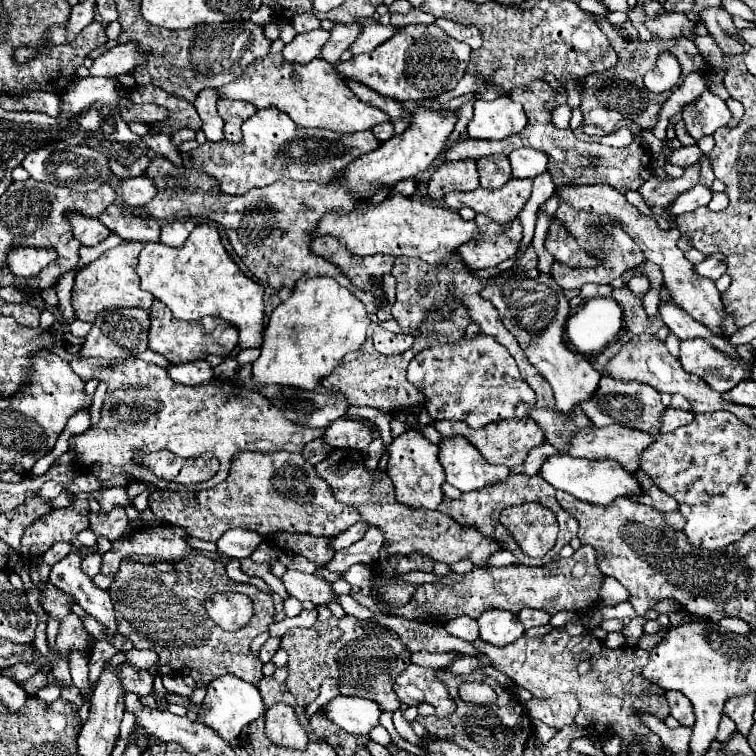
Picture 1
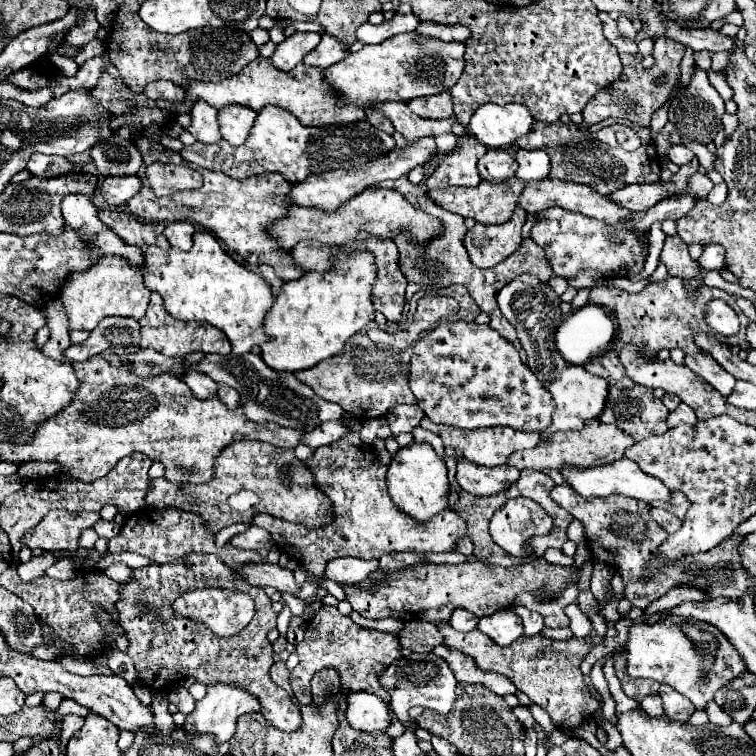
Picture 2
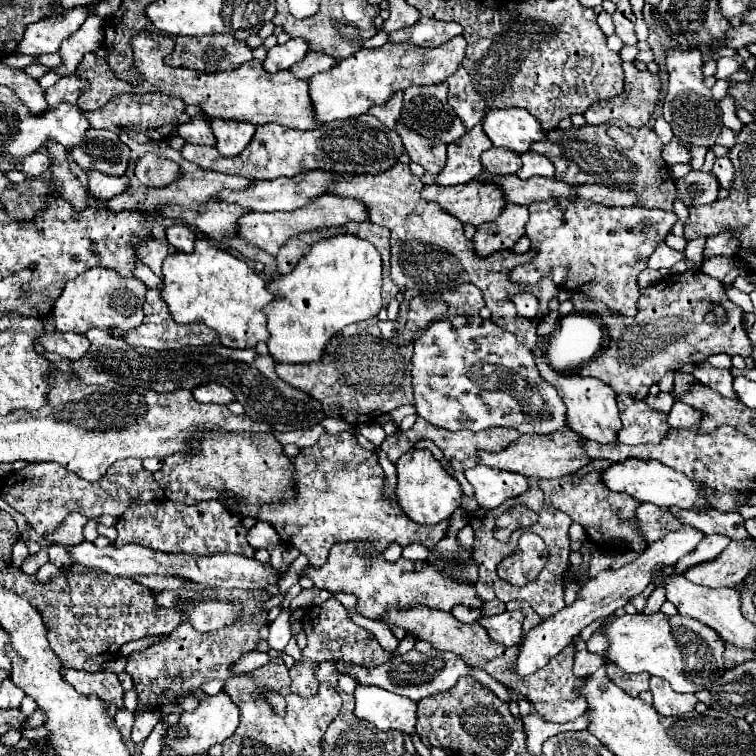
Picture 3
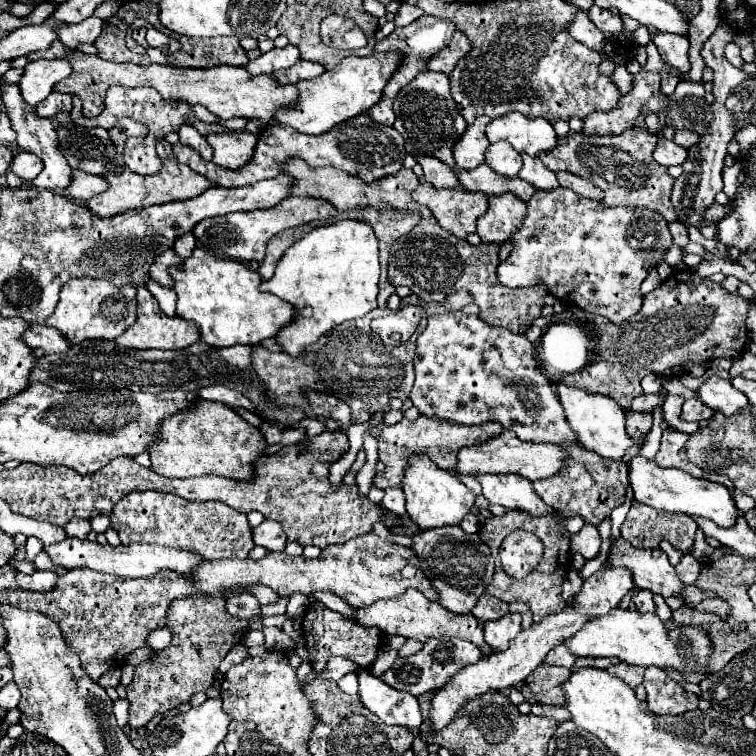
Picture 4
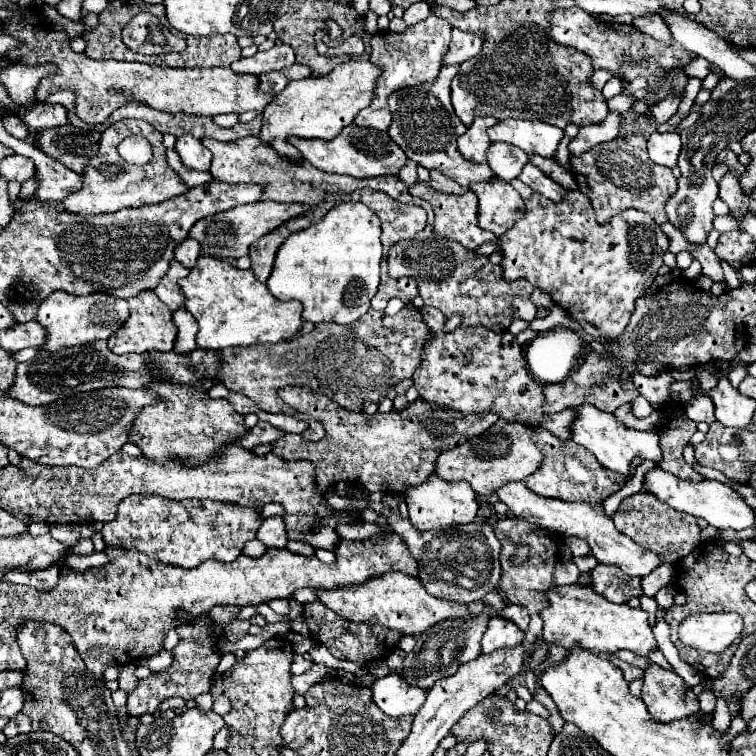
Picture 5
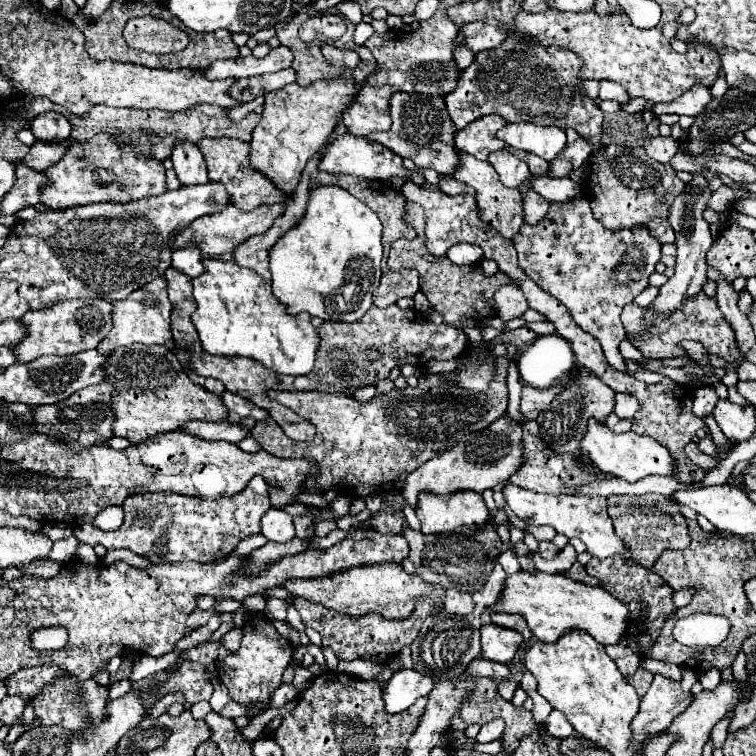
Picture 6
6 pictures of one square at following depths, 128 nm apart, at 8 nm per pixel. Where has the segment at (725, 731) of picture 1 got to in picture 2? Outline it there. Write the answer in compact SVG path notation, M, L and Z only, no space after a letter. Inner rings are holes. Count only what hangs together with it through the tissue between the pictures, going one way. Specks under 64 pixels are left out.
M711 701L708 703L706 708L706 713L708 715L708 719L716 726L728 726L733 722L733 719L720 708L715 701Z

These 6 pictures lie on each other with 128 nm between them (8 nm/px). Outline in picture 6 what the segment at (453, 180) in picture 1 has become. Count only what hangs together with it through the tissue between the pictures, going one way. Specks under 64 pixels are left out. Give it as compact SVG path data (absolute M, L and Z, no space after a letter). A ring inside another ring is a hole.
M498 114L476 118L474 122L468 124L468 128L462 128L456 134L456 148L460 152L486 160L492 152L506 148L504 142L498 140L498 136L496 136L498 128L504 128L506 124L508 122Z

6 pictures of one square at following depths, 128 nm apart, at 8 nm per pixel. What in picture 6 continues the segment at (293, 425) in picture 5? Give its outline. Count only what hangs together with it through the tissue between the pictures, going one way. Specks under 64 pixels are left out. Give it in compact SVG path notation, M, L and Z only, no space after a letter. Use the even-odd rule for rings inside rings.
M224 392L222 402L228 408L226 422L230 422L230 424L238 424L246 416L266 416L266 412L262 408L258 408L254 402L244 400L242 396L236 396L232 392Z

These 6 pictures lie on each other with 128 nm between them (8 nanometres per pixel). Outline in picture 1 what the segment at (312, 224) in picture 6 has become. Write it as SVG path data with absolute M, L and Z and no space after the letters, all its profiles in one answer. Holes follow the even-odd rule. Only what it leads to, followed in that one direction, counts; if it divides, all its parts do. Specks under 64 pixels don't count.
M302 278L296 282L290 298L272 310L260 356L252 364L252 376L260 384L312 390L340 364L346 352L364 344L368 324L364 304L354 292L332 278Z

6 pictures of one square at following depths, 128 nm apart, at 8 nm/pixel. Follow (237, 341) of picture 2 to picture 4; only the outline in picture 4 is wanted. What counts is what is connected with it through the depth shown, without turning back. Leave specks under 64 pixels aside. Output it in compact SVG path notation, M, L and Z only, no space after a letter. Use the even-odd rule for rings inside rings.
M196 248L196 252L180 266L170 268L174 278L174 292L178 294L176 314L190 320L200 330L200 342L224 348L234 344L258 344L266 338L274 338L282 328L292 324L304 312L278 296L260 290L258 272L248 270L246 264L232 258L216 258Z

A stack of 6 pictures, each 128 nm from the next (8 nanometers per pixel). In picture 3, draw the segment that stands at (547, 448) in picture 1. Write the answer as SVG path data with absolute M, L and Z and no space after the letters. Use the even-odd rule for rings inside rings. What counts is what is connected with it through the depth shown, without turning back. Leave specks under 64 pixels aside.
M516 294L510 300L516 304L520 316L536 316L540 312L538 300L532 294ZM540 338L540 342L534 346L538 368L540 368L540 374L544 376L544 380L548 380L558 390L560 398L564 400L564 404L568 408L568 426L588 440L596 440L602 444L616 444L618 442L618 430L620 430L616 392L612 388L608 388L608 384L604 384L596 378L580 378L574 374L560 376L560 372L556 372L544 360L544 344L548 344L548 340Z

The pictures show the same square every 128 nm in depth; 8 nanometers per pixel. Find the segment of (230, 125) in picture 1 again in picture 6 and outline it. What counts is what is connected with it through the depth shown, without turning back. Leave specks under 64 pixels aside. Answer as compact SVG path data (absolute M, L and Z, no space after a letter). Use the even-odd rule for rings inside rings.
M204 138L204 140L198 140L196 146L200 148L200 152L206 160L210 180L226 186L232 206L236 206L240 210L252 210L262 204L276 204L276 202L286 200L284 192L272 188L272 184L268 184L268 180L264 180L264 176L260 176L260 172L250 168L250 164L248 164L250 146L248 144L234 140L234 138Z

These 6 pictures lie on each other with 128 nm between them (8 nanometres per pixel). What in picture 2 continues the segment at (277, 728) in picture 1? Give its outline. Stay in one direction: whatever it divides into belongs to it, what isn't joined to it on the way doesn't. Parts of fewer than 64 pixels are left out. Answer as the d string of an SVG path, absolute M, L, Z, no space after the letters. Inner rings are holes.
M188 554L184 560L176 560L172 564L150 564L148 568L138 568L134 570L134 578L130 582L122 582L122 598L116 608L120 614L120 626L126 628L124 632L130 640L128 656L136 666L140 682L157 692L164 692L184 678L196 678L206 686L238 684L260 700L260 712L276 728L288 732L300 728L298 706L284 688L272 682L268 674L272 666L272 644L266 640L266 634L276 628L276 614L272 612L272 602L262 588L248 586L250 598L256 598L256 614L252 622L236 636L220 638L208 628L200 628L200 624L172 616L170 606L176 596L212 586L208 576L214 574L228 574L228 566L224 566L222 560L216 560L216 556ZM130 620L138 622L130 626Z

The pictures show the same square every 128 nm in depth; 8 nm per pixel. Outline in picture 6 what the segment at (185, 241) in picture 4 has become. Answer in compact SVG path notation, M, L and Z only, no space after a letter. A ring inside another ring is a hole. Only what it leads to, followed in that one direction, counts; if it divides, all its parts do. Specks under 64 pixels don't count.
M192 244L188 248L174 250L172 252L172 268L186 274L188 278L198 278L200 272L204 272L200 250L196 246L192 246Z

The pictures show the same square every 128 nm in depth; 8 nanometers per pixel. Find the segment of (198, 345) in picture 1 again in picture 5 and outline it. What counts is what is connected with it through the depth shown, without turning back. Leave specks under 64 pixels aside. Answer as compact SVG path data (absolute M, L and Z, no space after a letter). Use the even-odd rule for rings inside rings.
M144 290L138 296L128 300L130 304L130 316L128 320L118 328L116 334L108 338L108 348L114 354L126 354L126 352L150 352L150 350L160 350L160 352L170 352L174 346L176 338L176 324L172 322L172 312L170 308L160 302L154 290Z

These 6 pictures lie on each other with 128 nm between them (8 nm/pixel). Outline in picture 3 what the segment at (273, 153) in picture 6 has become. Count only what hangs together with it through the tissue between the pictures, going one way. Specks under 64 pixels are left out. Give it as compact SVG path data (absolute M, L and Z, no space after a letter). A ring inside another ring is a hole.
M456 36L438 48L418 48L412 44L384 44L380 48L360 48L346 60L340 60L328 72L316 74L308 80L310 98L314 108L314 120L318 124L328 124L332 120L346 120L366 114L372 106L384 104L394 92L406 90L410 84L438 84L446 80L464 58L466 40Z

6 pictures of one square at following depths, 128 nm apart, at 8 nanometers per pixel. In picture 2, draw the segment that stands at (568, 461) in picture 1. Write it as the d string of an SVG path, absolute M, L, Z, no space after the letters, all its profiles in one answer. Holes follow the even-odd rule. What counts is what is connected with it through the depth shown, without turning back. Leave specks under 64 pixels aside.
M622 458L616 460L612 464L604 464L604 466L596 466L596 468L586 468L586 470L576 470L576 468L562 468L564 478L568 480L568 484L584 498L592 498L592 496L612 496L612 494L622 494L628 498L636 498L642 502L656 502L656 500L670 500L670 490L662 484L662 480L646 474L636 462Z

